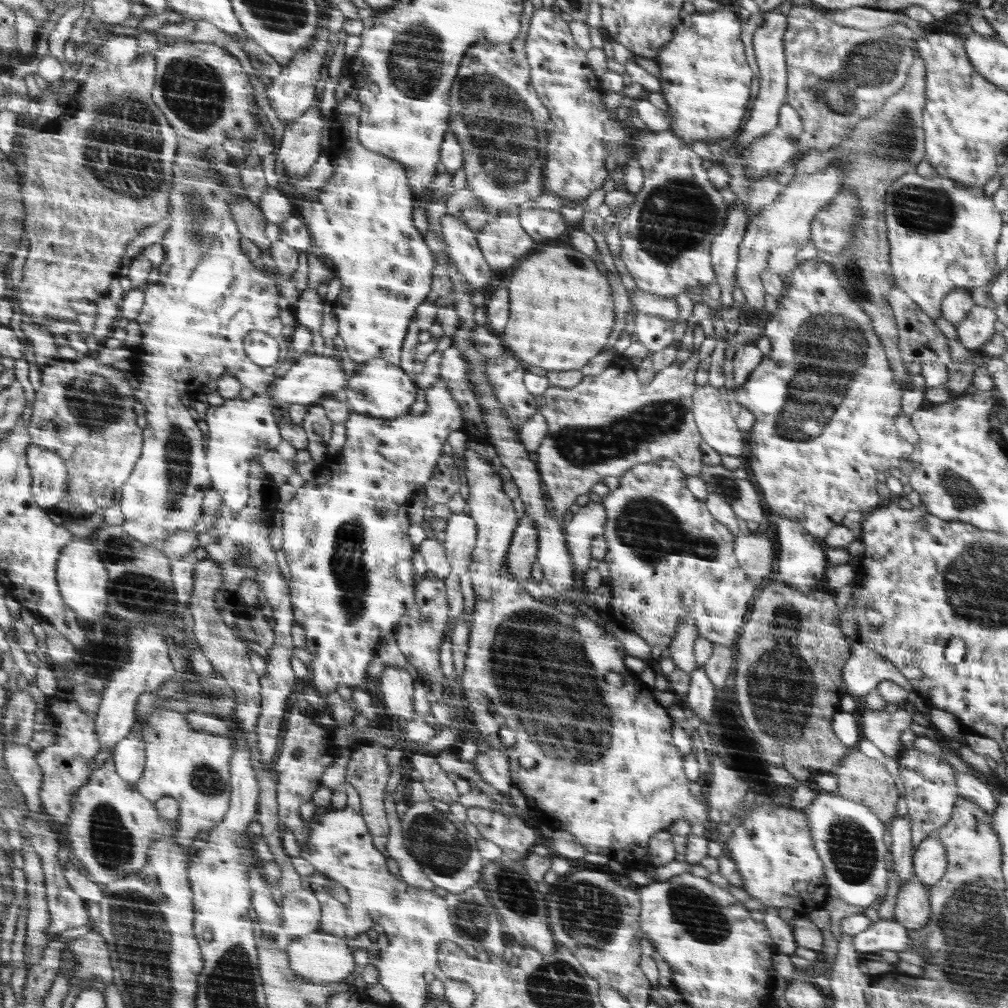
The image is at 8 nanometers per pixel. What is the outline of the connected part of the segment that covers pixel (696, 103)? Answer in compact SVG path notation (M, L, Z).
M719 6L714 12L702 13L700 11L685 17L684 22L676 28L674 32L674 38L660 50L658 58L655 62L660 68L660 79L661 93L666 100L668 105L668 112L666 114L666 121L670 125L669 132L676 134L676 137L683 138L684 145L690 145L696 141L703 142L718 142L719 140L723 143L727 143L727 138L736 134L736 130L740 128L742 120L744 120L744 114L746 114L746 104L748 104L748 96L750 96L750 82L752 82L752 70L750 66L746 64L746 58L744 58L744 46L742 46L742 40L740 40L740 21L737 14L730 12L730 10L724 10L722 6Z

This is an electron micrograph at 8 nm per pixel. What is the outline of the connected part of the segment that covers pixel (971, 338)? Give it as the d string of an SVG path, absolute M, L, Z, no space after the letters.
M974 305L967 317L956 324L960 342L968 349L976 349L986 344L994 334L994 322L997 317L994 309L983 305Z

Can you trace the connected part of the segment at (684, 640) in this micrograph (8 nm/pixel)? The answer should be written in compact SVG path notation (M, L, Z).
M684 617L675 633L675 639L671 642L671 648L668 648L676 669L691 674L697 668L694 643L699 637L696 621L692 617Z

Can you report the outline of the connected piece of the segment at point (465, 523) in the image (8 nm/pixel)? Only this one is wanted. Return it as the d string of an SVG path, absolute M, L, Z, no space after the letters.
M464 511L452 514L447 520L446 534L443 545L450 563L450 573L459 577L468 573L472 549L477 539L477 526L475 520Z

